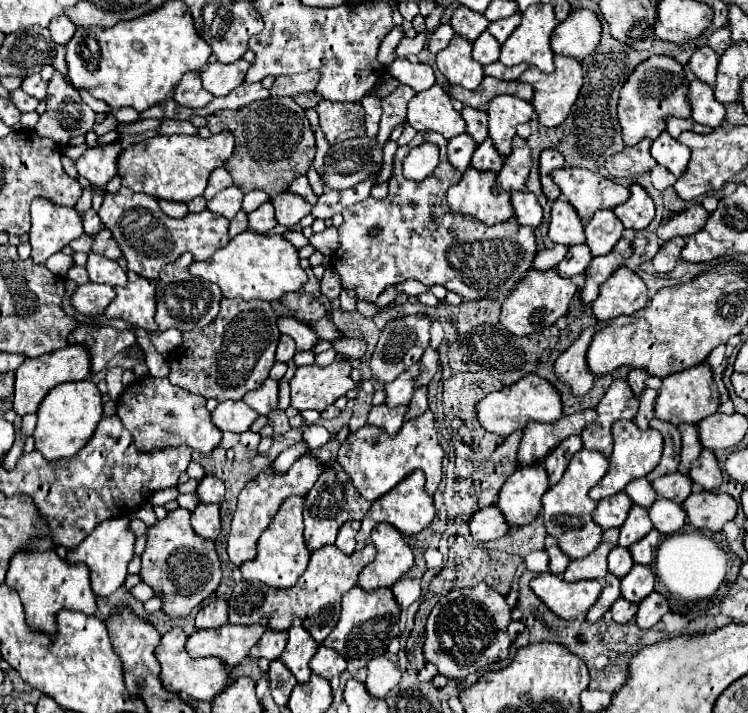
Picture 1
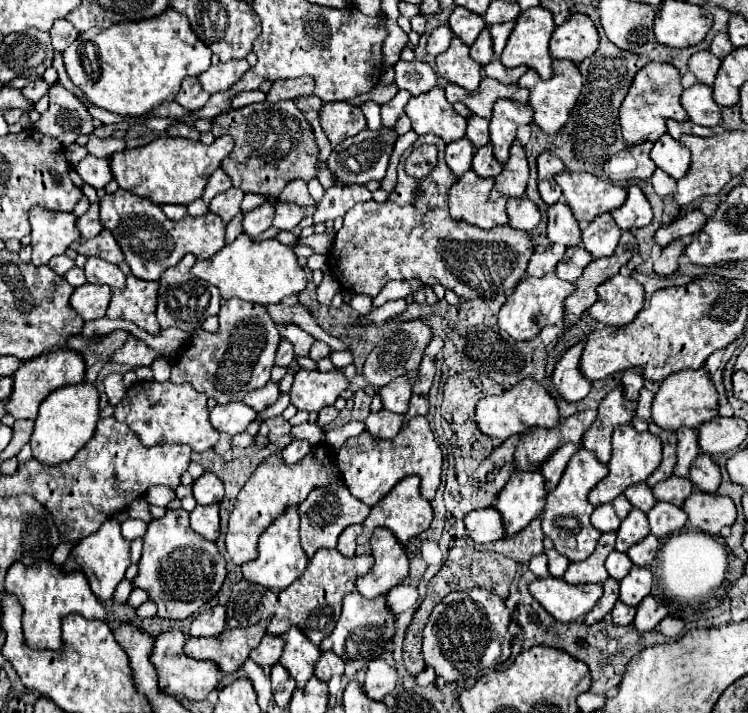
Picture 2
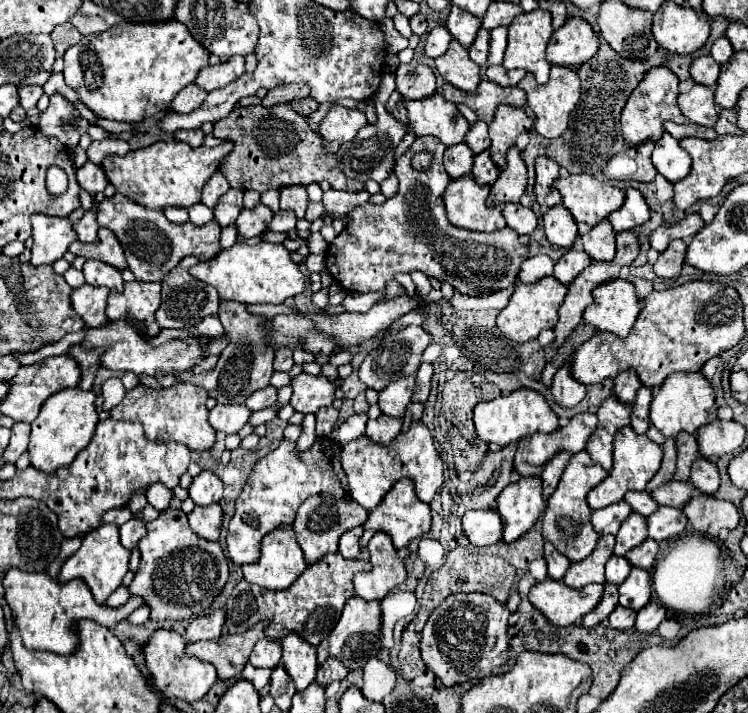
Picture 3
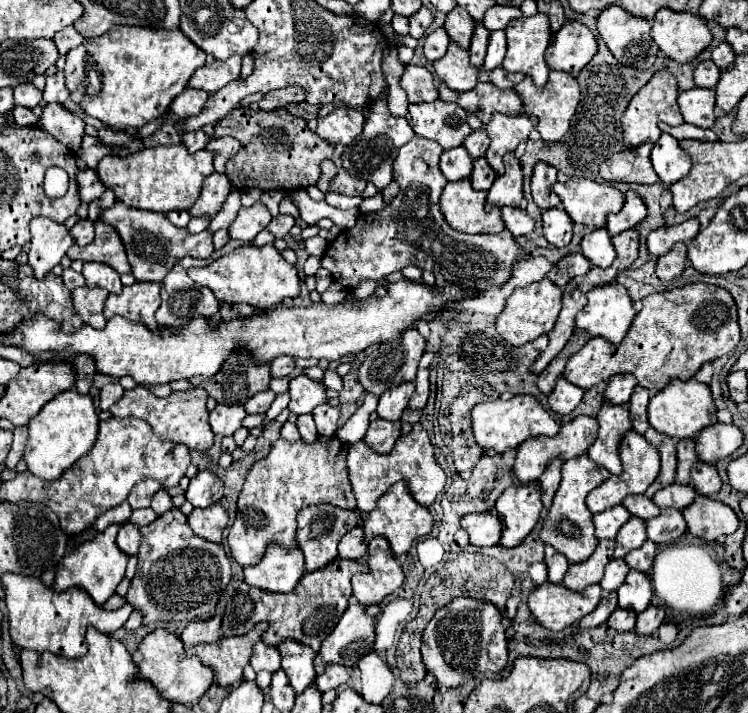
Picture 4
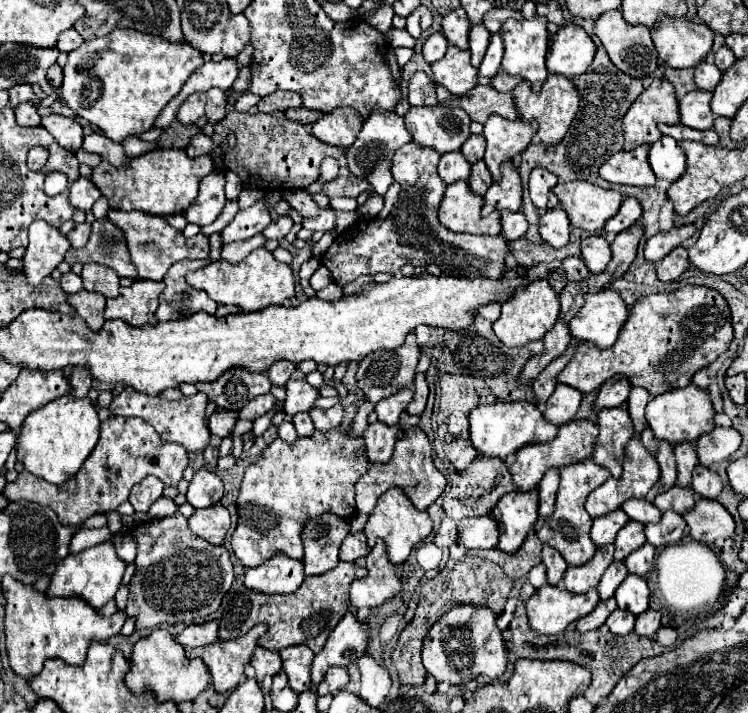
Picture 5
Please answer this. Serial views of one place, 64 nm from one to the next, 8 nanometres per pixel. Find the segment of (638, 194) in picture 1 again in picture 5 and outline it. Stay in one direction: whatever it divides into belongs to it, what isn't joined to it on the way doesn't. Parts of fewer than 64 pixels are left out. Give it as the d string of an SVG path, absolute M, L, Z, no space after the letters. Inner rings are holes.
M626 196L624 202L622 202L622 206L620 206L620 210L618 210L618 214L614 214L612 218L608 218L604 230L606 230L608 236L610 234L618 234L618 232L630 228L640 216L642 216L640 202L634 196Z

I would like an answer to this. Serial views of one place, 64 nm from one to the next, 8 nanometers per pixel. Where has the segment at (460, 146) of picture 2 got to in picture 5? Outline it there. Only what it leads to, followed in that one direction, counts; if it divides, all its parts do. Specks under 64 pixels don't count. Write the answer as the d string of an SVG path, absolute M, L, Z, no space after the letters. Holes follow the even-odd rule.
M460 150L456 152L446 152L440 158L438 164L438 174L446 184L458 182L458 180L468 180L470 176L470 162L464 158Z

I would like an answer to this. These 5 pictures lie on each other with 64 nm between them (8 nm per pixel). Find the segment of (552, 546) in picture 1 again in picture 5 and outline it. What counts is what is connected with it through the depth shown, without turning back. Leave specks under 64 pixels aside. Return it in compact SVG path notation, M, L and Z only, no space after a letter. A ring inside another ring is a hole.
M544 546L544 548L542 548L542 564L546 566L548 584L552 584L552 586L556 586L556 584L562 580L564 572L566 572L566 568L568 568L566 560L560 556L560 552L552 550L552 546Z

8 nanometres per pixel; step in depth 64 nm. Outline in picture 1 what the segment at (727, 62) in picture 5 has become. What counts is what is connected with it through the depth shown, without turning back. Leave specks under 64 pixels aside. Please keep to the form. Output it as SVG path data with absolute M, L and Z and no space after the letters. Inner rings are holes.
M724 26L724 28L718 28L712 32L710 40L708 40L710 48L716 52L716 54L722 54L730 44L732 44L732 38L730 38L730 28Z

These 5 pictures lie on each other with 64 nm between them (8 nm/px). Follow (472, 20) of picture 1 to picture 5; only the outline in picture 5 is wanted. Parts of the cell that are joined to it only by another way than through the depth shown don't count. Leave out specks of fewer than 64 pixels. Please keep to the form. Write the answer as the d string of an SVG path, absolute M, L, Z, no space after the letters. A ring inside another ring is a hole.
M464 8L452 10L442 20L442 34L448 38L450 44L454 44L456 48L462 48L462 50L468 48L470 28L472 28L472 24L470 24Z

